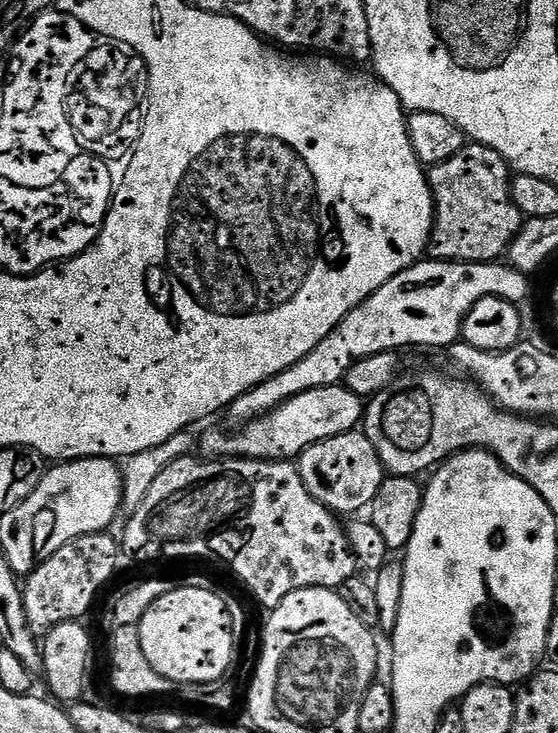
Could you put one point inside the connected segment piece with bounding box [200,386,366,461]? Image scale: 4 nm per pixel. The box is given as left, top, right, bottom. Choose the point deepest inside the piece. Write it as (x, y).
(284, 432)

